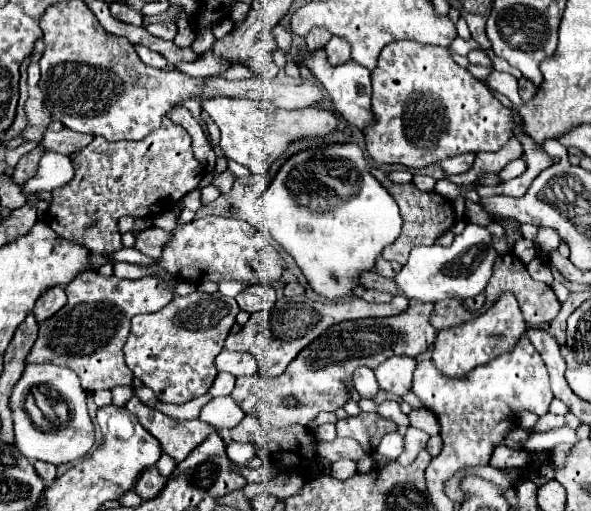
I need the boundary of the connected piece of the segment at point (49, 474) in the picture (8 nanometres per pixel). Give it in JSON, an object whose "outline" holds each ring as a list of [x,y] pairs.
{"outline":[[[34,462],[34,468],[38,472],[38,476],[46,482],[46,484],[52,484],[54,478],[56,478],[56,466],[54,464],[48,464],[48,462]]]}

